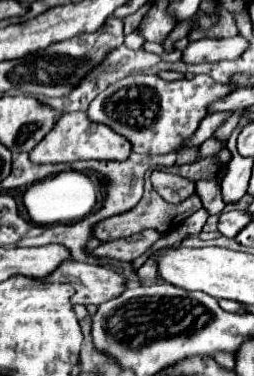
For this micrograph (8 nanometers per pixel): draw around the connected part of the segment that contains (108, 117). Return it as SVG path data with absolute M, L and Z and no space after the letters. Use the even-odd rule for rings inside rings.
M133 74L107 86L91 104L91 122L101 122L125 136L137 154L167 154L177 152L185 138L189 138L199 122L207 116L207 106L227 94L227 86L213 78L199 74L175 82L165 82L151 74Z

